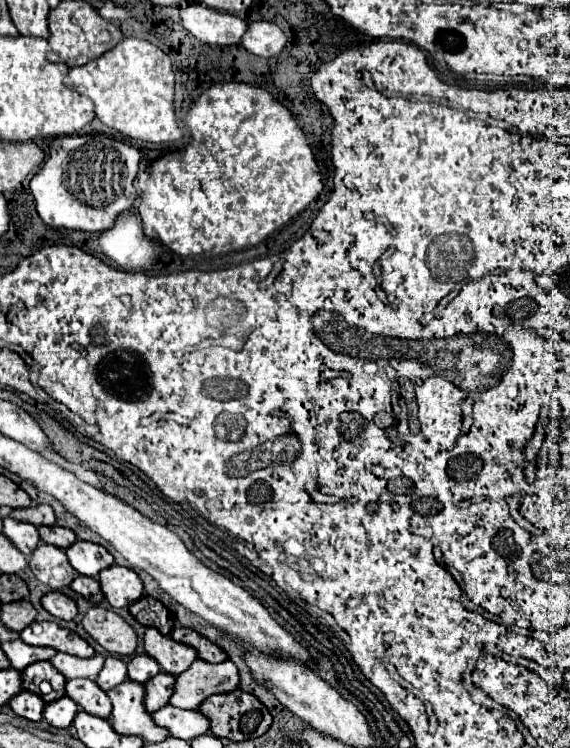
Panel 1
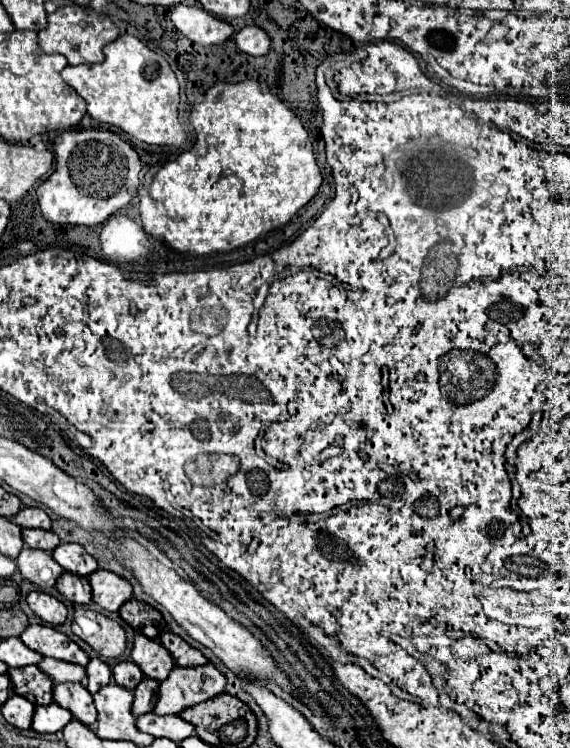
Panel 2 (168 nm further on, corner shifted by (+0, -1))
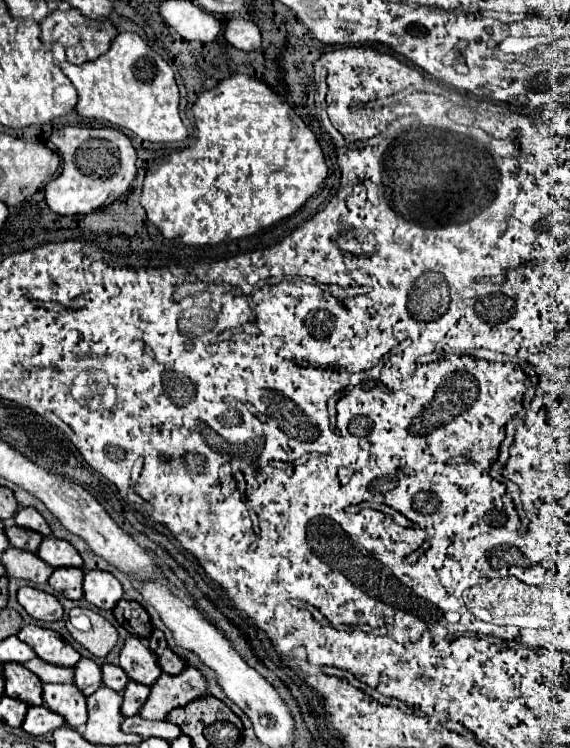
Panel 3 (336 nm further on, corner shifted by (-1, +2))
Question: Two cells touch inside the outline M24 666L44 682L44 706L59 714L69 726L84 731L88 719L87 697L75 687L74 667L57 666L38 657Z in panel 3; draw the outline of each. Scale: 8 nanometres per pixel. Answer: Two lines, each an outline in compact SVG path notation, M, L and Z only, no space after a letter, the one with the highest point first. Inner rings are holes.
M38 657L28 660L24 666L44 683L74 683L74 667L57 666Z
M43 683L44 706L64 718L76 730L84 731L88 719L87 697L74 683Z

